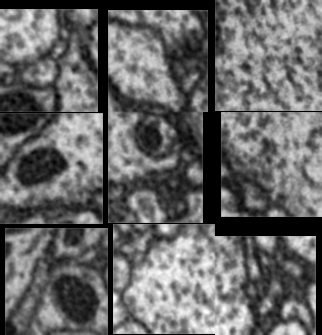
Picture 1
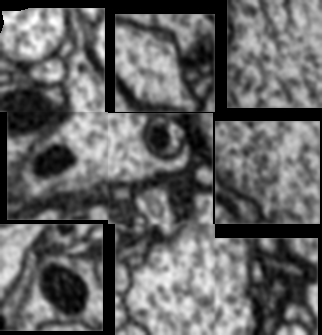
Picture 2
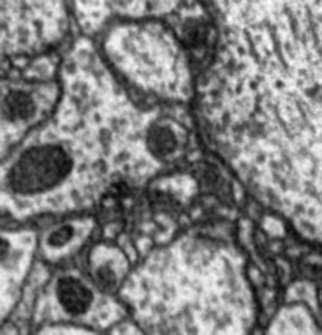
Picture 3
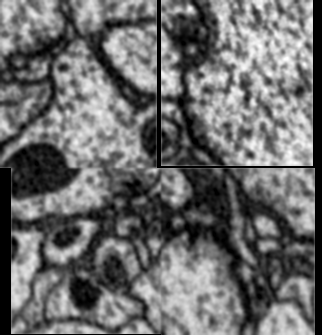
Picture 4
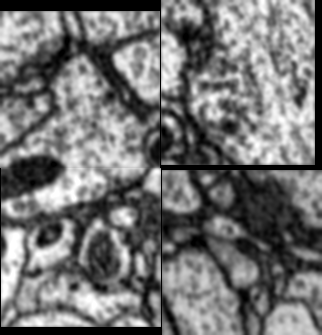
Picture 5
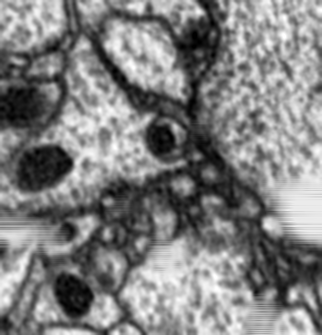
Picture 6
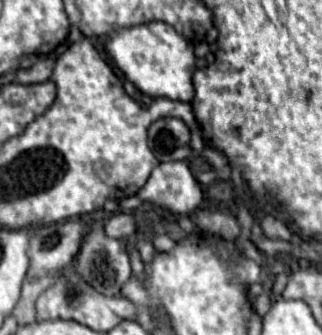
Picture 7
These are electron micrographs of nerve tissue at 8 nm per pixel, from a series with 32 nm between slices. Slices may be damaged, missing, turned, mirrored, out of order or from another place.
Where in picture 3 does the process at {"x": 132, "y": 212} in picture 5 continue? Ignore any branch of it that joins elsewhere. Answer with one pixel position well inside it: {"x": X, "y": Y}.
{"x": 110, "y": 230}

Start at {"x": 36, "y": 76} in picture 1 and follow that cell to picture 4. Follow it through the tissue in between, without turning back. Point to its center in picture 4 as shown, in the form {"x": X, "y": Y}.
{"x": 38, "y": 70}

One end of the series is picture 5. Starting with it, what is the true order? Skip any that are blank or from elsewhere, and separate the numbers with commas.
5, 7, 4, 3, 6, 1, 2

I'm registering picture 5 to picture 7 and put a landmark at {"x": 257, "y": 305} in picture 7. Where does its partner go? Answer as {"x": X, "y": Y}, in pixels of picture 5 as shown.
{"x": 258, "y": 307}

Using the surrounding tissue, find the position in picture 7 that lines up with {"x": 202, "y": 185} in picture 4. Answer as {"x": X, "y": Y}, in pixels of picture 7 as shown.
{"x": 210, "y": 186}

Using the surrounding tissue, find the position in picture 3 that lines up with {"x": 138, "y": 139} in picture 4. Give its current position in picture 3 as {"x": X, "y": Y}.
{"x": 142, "y": 139}

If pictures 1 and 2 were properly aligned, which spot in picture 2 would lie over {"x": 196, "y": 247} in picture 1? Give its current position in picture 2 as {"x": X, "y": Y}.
{"x": 198, "y": 250}

